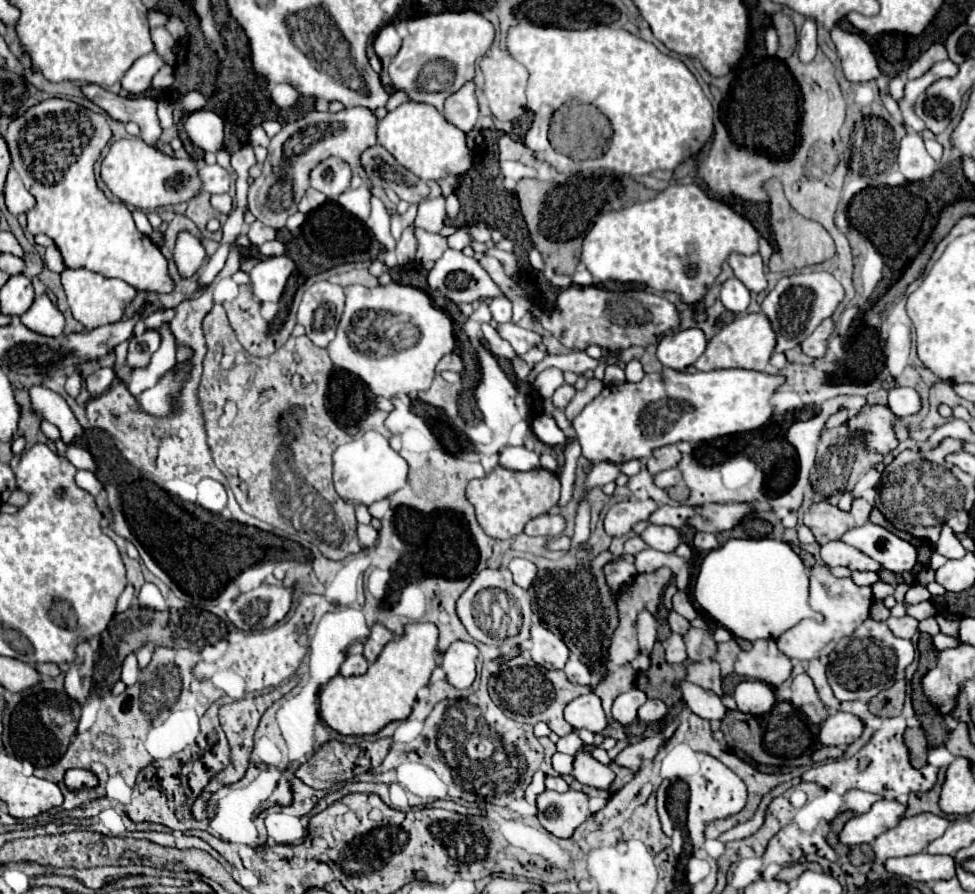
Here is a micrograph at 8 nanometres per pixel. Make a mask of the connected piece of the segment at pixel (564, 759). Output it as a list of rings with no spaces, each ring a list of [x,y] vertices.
[[[556,752],[554,756],[552,756],[552,766],[554,766],[554,770],[558,772],[558,774],[572,774],[572,756],[568,756],[568,754],[562,754],[562,752]]]

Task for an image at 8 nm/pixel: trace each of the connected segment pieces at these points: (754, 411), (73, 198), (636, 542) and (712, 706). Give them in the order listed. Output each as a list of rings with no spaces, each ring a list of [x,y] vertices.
[[[664,368],[660,372],[644,374],[640,382],[606,386],[602,394],[572,420],[572,426],[586,460],[624,464],[628,460],[648,458],[656,448],[676,444],[680,440],[704,442],[760,428],[772,416],[770,398],[782,382],[782,376],[754,370],[712,370],[688,374]]]
[[[50,98],[26,110],[24,116],[10,122],[4,140],[8,144],[12,166],[20,174],[26,190],[36,198],[36,208],[28,212],[28,230],[32,234],[46,234],[58,246],[66,268],[86,268],[106,278],[118,278],[136,290],[172,292],[172,280],[166,270],[166,258],[160,248],[134,226],[132,212],[122,202],[110,202],[98,190],[94,180],[94,162],[108,144],[112,132],[108,120],[76,102],[64,98]]]
[[[632,536],[632,538],[628,538],[626,540],[626,544],[624,544],[624,552],[626,554],[638,554],[638,552],[642,552],[646,548],[646,544],[642,542],[642,538],[640,536]]]
[[[688,680],[674,682],[674,688],[682,694],[686,706],[690,706],[690,710],[694,714],[698,714],[700,718],[706,718],[706,720],[722,720],[724,718],[726,706],[720,700],[720,696],[714,694],[712,690],[704,690]]]

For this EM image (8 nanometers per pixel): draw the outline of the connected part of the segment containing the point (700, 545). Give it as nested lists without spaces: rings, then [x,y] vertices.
[[[696,532],[693,547],[698,551],[716,550],[718,542],[716,542],[716,536],[712,532]]]

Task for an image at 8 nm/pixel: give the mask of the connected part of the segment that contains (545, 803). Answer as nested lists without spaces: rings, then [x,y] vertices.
[[[544,790],[538,796],[538,820],[558,838],[570,838],[588,816],[588,796],[580,790]]]

